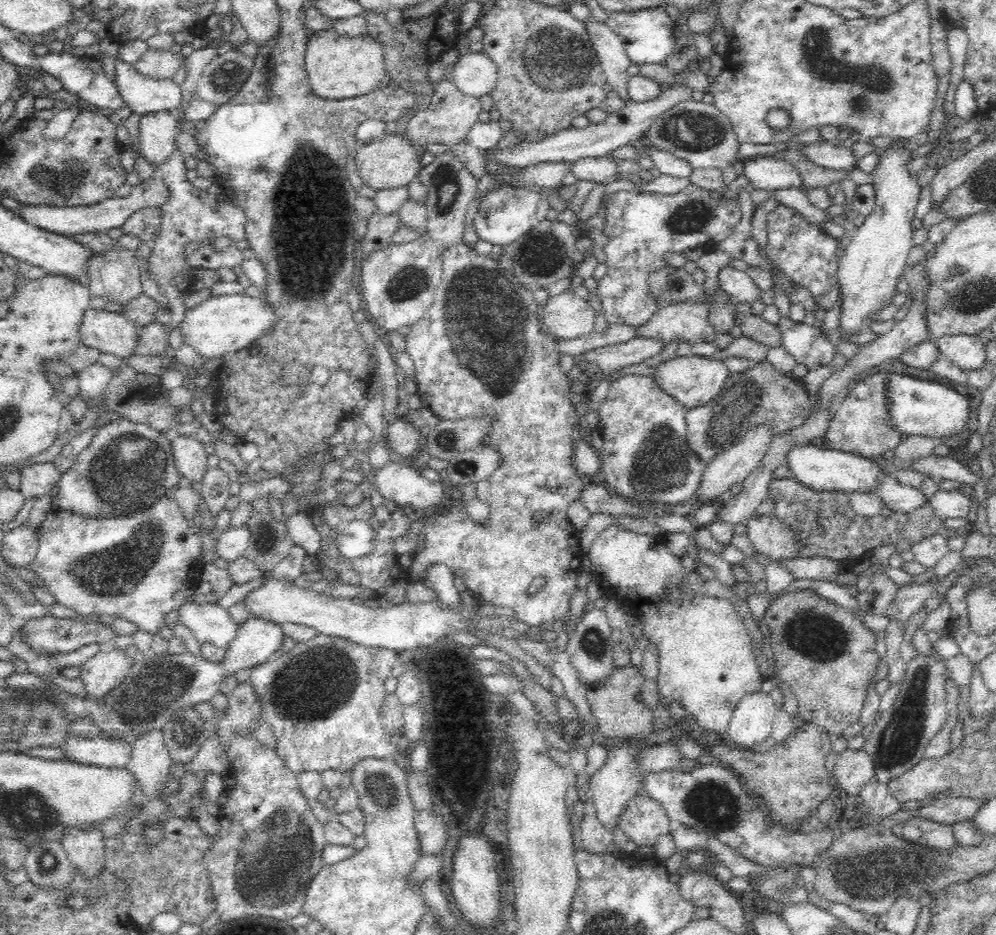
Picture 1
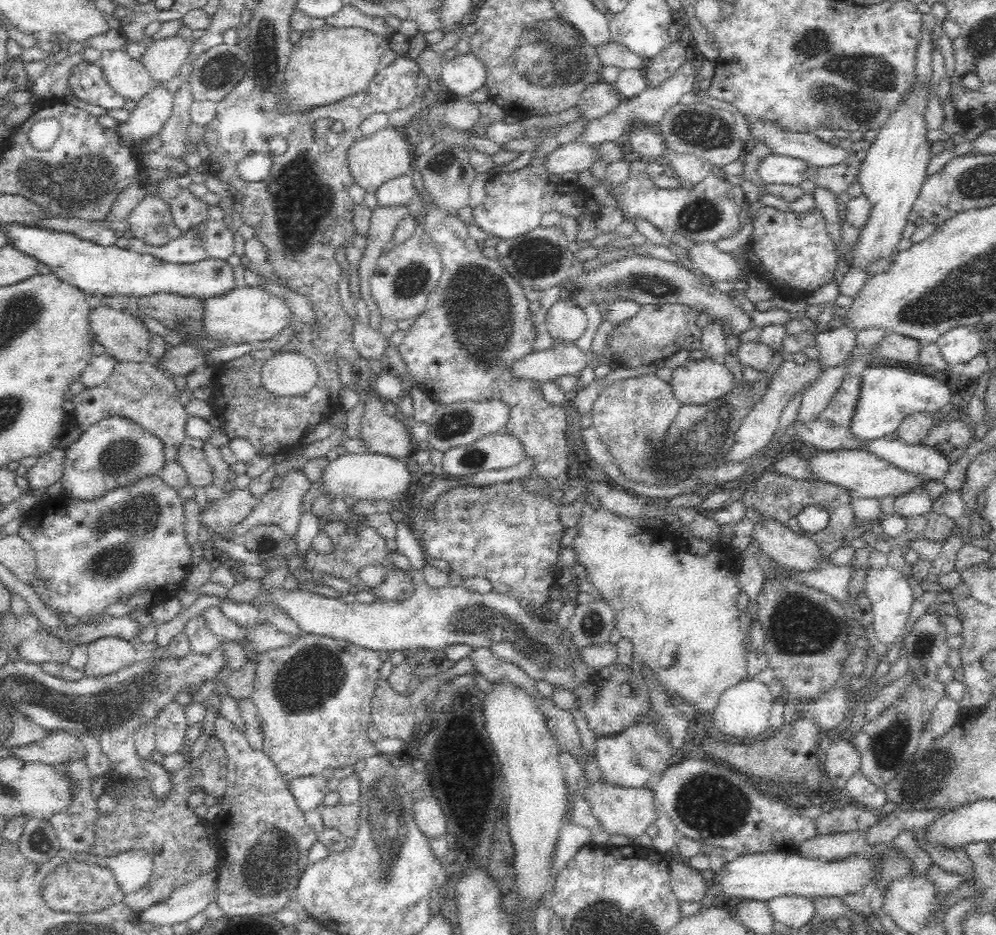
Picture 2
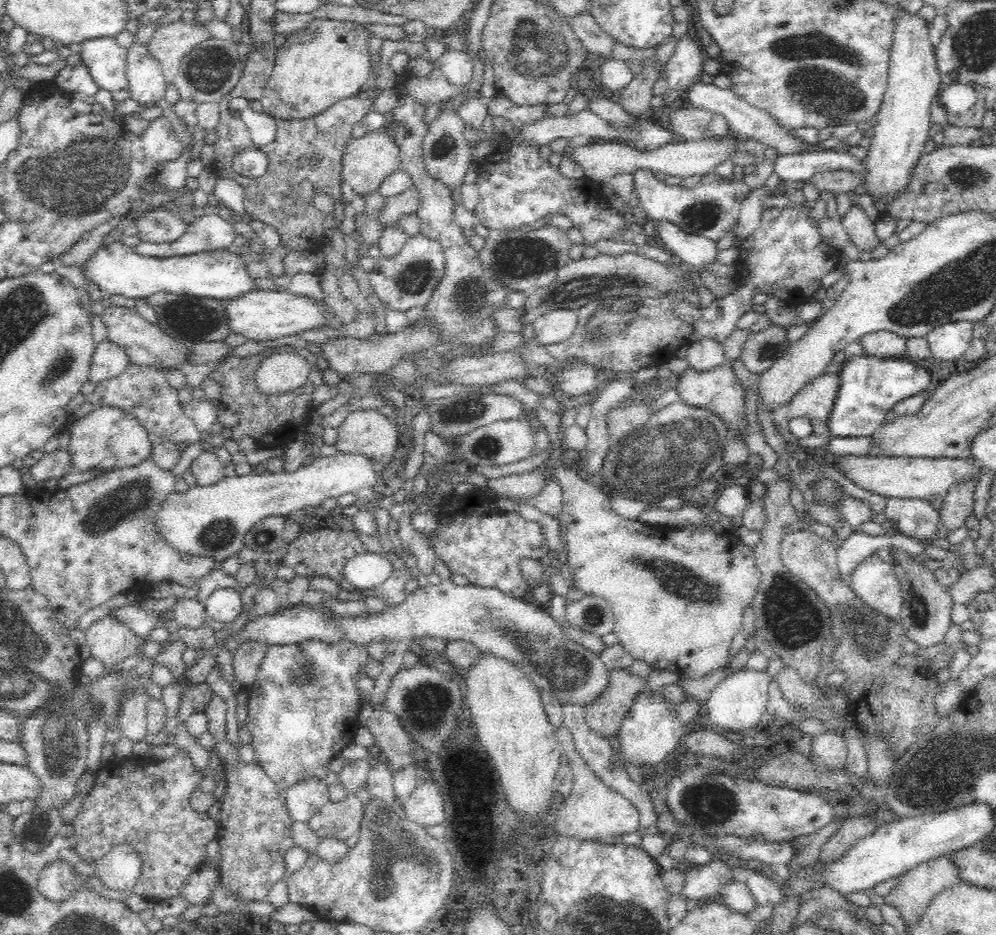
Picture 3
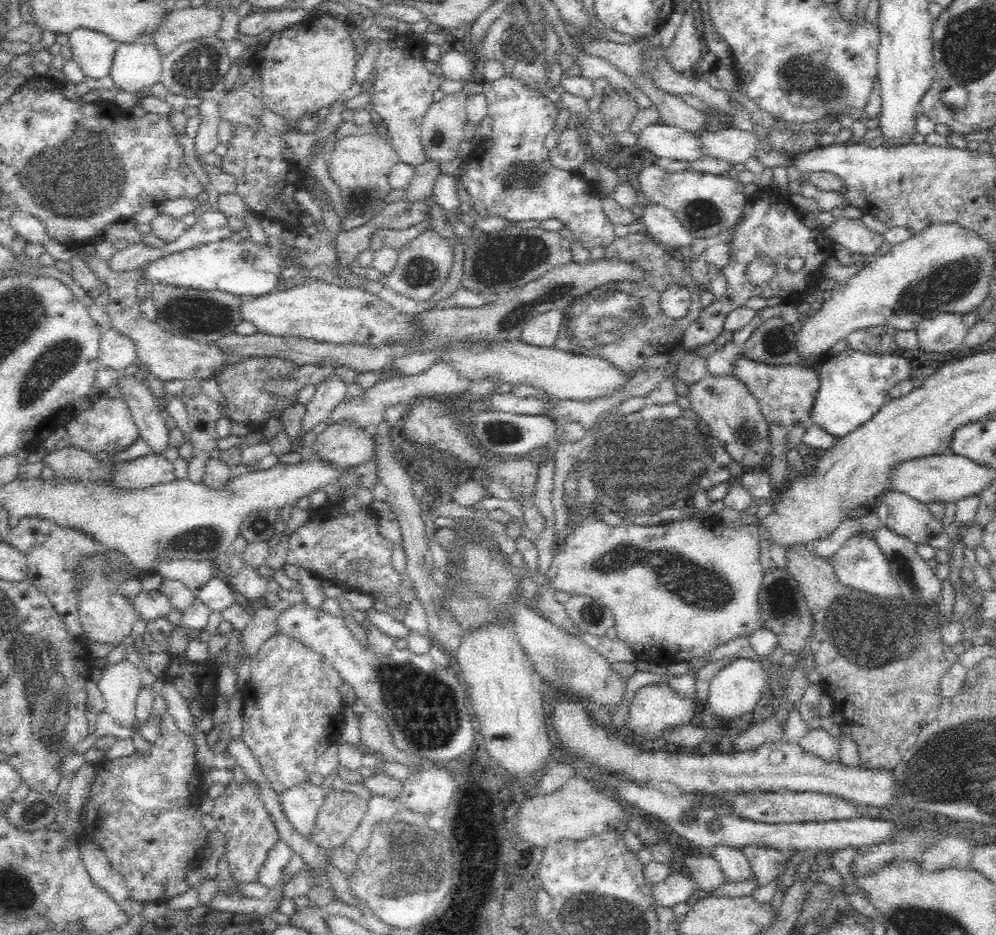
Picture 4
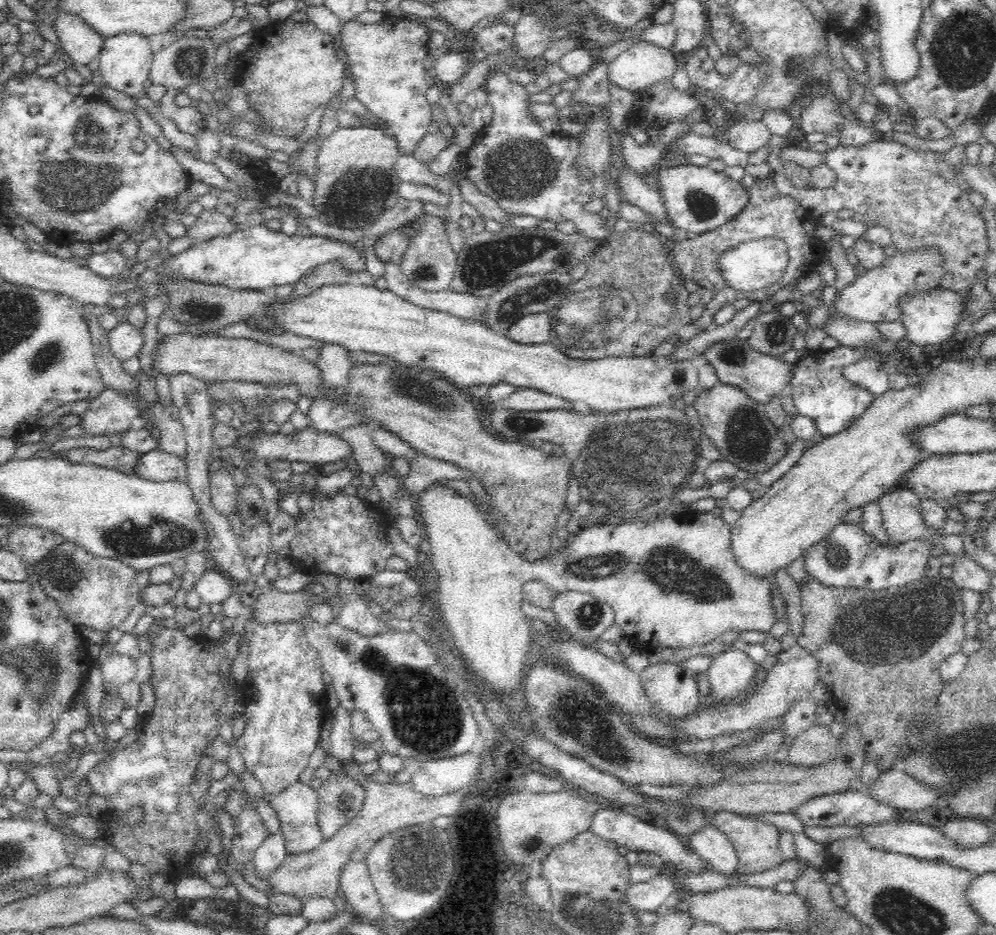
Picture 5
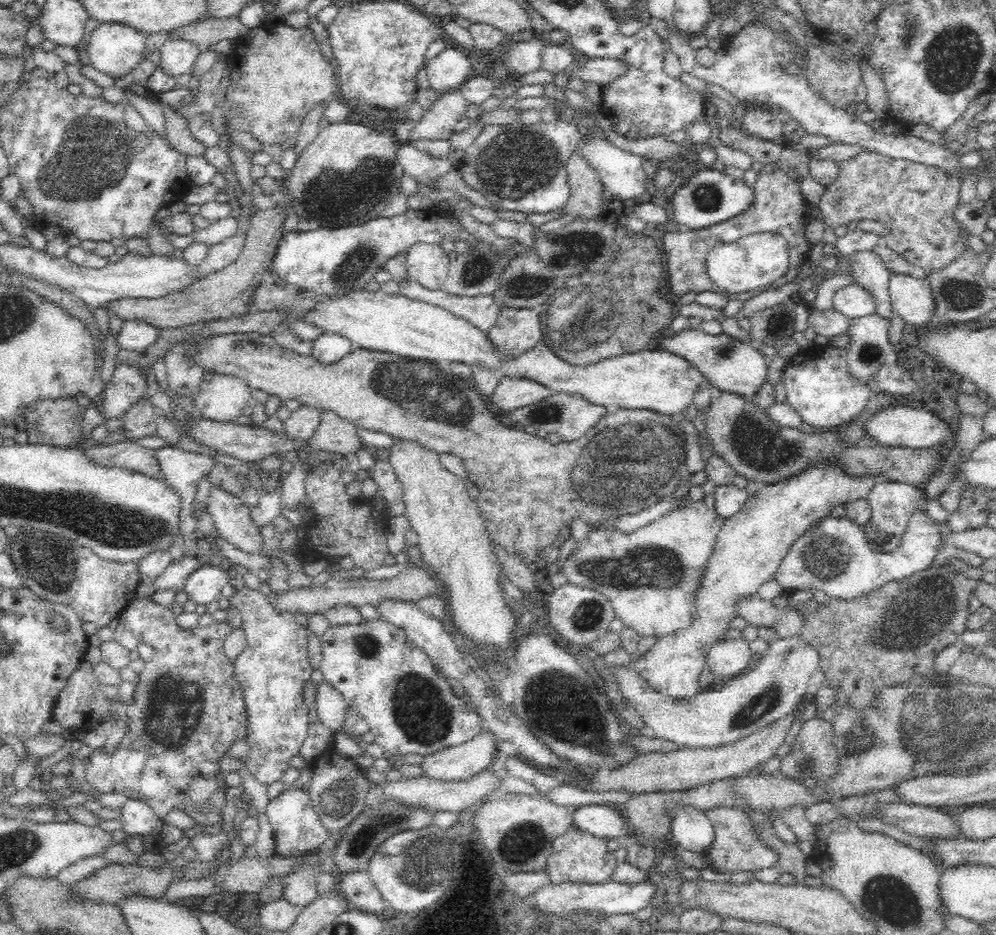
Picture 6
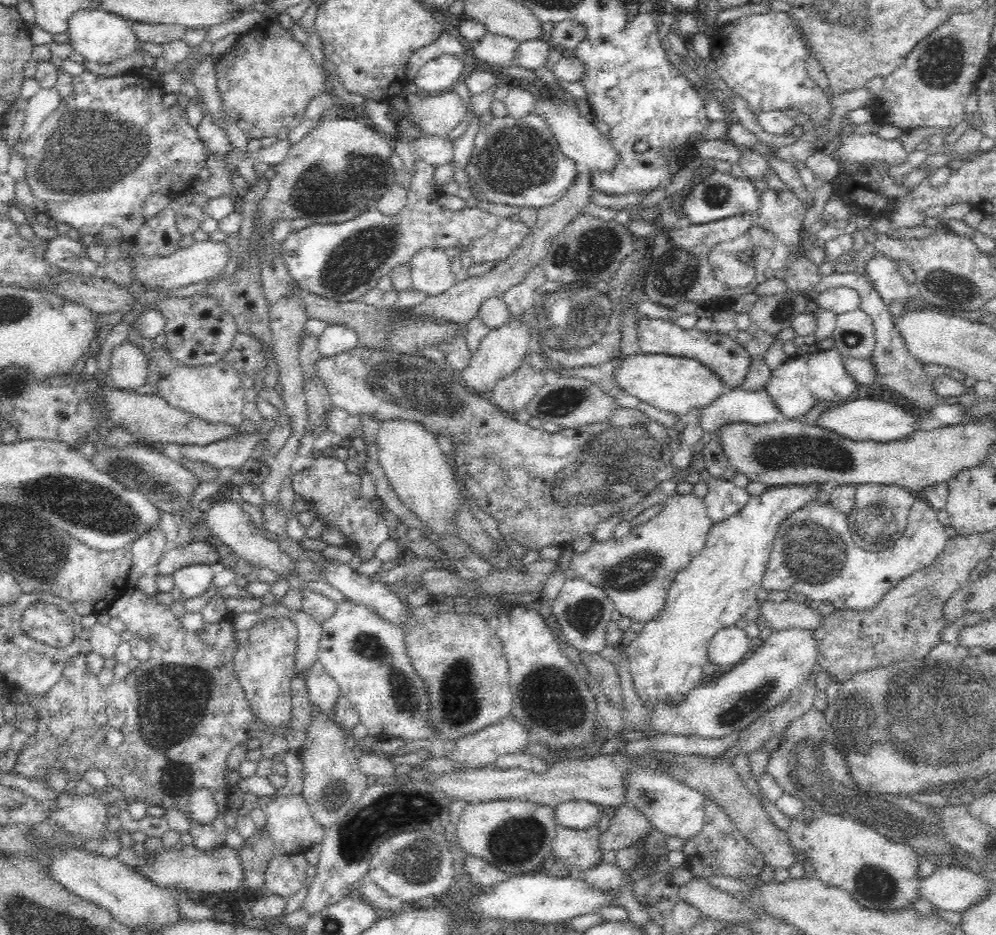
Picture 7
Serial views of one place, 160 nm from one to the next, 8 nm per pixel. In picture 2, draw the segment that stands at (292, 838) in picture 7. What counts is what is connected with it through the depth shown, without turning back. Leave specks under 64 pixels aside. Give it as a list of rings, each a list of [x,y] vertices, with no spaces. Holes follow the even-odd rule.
[[[321,773],[302,776],[296,780],[290,780],[288,784],[298,808],[304,813],[322,806],[324,796],[329,791],[328,781]]]

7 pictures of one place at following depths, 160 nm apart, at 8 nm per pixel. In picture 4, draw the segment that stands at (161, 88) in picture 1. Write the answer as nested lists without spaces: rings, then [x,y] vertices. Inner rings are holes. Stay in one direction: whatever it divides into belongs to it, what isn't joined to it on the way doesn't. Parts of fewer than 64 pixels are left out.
[[[76,28],[68,35],[67,46],[72,49],[72,59],[78,63],[89,81],[109,76],[117,44],[100,32]]]

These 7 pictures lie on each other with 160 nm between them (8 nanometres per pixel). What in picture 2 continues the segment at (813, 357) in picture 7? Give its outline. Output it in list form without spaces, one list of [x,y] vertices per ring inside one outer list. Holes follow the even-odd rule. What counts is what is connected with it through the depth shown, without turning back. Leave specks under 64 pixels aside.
[[[875,362],[868,364],[864,368],[862,376],[859,376],[859,385],[860,390],[857,396],[855,412],[849,424],[849,431],[858,440],[867,441],[892,436],[899,427],[901,418],[910,413],[924,411],[930,413],[930,415],[935,415],[938,412],[942,412],[942,410],[951,410],[949,406],[952,405],[952,392],[946,384],[932,376],[917,373],[910,369],[898,368],[894,363]]]

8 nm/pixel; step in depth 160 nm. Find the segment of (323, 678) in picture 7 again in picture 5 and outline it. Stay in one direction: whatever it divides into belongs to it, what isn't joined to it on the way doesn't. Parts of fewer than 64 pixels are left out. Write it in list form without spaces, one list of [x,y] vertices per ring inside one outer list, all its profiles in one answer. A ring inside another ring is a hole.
[[[338,704],[332,710],[332,729],[330,736],[330,756],[342,763],[353,763],[354,738],[351,733],[351,709]]]

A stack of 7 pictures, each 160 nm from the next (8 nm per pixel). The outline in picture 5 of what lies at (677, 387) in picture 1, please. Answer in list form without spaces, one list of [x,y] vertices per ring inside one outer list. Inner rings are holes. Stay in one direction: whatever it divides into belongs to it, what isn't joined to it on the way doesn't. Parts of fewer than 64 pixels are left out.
[[[716,384],[704,394],[697,394],[693,404],[698,413],[702,434],[706,435],[710,442],[720,451],[721,458],[735,464],[740,472],[755,472],[760,474],[770,470],[778,460],[782,460],[788,452],[786,434],[776,427],[768,418],[762,403],[754,402],[744,391],[726,384]]]

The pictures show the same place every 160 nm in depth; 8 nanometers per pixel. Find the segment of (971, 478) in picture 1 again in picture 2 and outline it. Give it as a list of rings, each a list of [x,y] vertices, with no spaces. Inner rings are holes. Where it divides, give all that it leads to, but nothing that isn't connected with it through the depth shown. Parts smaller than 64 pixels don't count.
[[[896,436],[863,441],[863,450],[908,471],[919,472],[930,479],[940,479],[948,473],[950,461],[933,448],[910,445]]]

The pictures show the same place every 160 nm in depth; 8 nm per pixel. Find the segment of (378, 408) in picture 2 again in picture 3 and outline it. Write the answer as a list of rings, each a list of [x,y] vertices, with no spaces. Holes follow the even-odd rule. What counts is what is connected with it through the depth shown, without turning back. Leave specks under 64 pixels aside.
[[[380,410],[350,412],[337,429],[337,452],[364,456],[378,466],[392,461],[397,450],[397,428]]]

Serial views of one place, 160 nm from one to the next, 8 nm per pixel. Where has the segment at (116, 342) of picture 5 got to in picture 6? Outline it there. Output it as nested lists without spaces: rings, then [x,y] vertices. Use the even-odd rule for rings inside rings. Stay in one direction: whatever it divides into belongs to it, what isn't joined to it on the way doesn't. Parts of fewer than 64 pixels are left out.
[[[123,321],[118,332],[117,342],[122,349],[144,352],[160,338],[160,327],[140,321]]]

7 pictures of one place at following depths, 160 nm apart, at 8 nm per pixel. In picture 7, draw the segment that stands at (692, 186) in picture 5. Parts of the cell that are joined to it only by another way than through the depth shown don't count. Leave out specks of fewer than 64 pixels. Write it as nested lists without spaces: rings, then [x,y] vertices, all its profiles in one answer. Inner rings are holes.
[[[716,171],[702,182],[696,183],[691,188],[690,192],[687,194],[687,196],[685,196],[679,210],[682,215],[685,215],[689,219],[690,224],[706,224],[711,223],[712,221],[727,219],[728,217],[736,215],[748,216],[760,208],[760,198],[760,193],[756,192],[756,188],[750,179],[746,178],[745,176],[734,177],[728,173]]]

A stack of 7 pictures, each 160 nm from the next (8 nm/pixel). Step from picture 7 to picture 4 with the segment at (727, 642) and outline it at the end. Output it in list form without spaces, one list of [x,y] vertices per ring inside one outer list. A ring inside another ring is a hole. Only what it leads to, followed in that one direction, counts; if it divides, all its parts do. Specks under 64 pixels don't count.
[[[734,656],[726,666],[721,666],[716,671],[714,678],[710,681],[707,706],[712,708],[714,715],[728,718],[730,722],[742,715],[752,714],[754,706],[762,698],[765,680],[766,674],[760,661]]]

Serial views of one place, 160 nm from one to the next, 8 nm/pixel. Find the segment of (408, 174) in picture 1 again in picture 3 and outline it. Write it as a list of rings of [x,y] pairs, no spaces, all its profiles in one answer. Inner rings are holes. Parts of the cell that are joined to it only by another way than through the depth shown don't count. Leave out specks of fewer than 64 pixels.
[[[383,128],[360,138],[352,138],[347,144],[341,161],[341,182],[350,186],[353,195],[368,196],[379,190],[389,174],[402,168],[398,144],[395,143],[391,128]]]

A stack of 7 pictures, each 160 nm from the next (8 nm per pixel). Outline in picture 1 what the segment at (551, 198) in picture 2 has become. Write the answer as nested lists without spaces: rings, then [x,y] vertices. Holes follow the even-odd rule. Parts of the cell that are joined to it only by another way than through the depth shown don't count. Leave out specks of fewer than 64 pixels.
[[[500,184],[480,198],[477,215],[474,220],[474,230],[480,239],[490,244],[505,247],[530,232],[537,224],[546,220],[546,214],[551,206],[547,195],[542,191],[512,187],[512,184]]]

